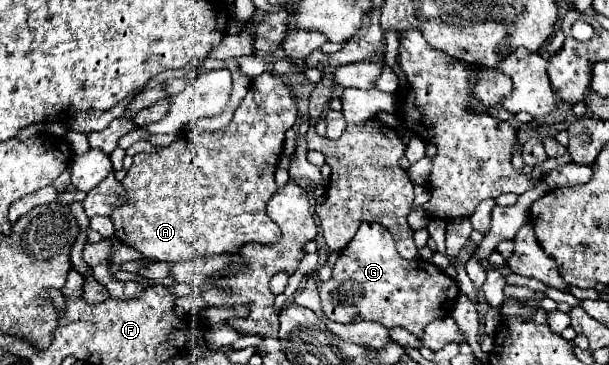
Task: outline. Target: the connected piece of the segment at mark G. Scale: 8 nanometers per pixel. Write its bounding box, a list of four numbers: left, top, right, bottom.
[317,223,457,337]

